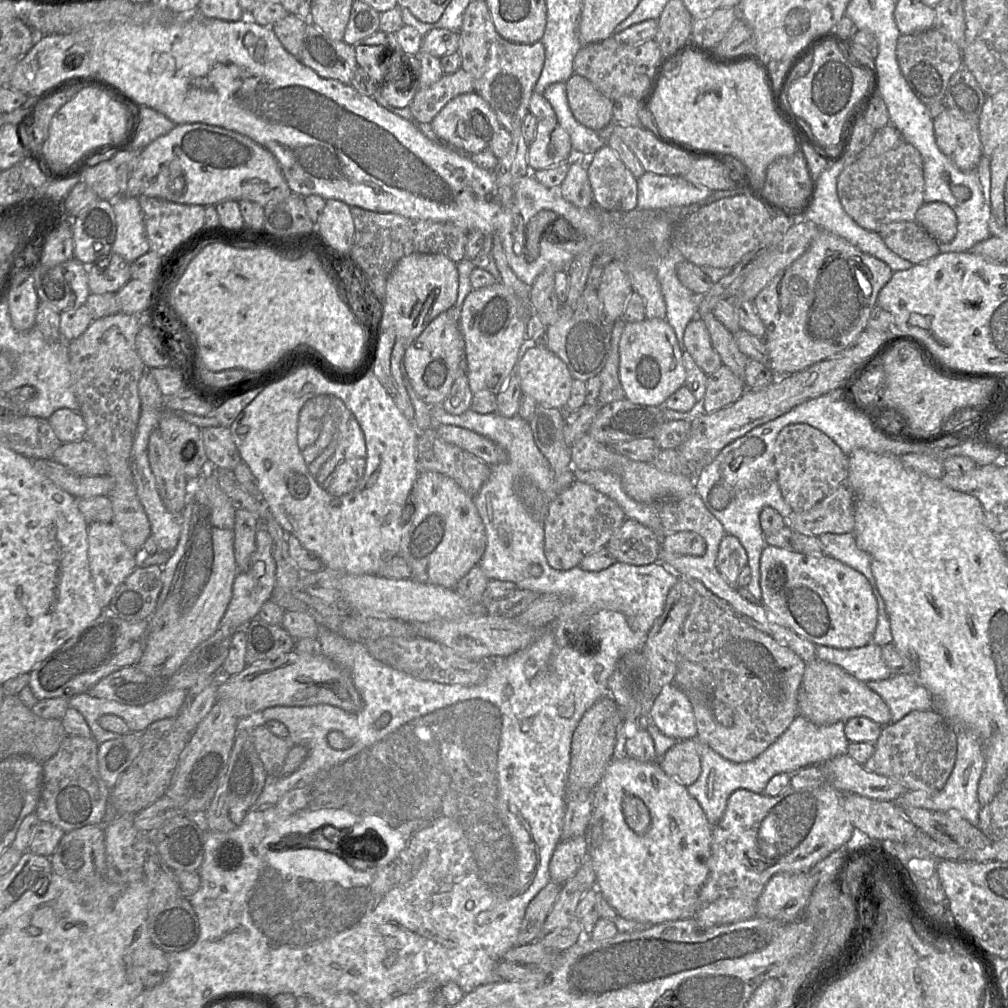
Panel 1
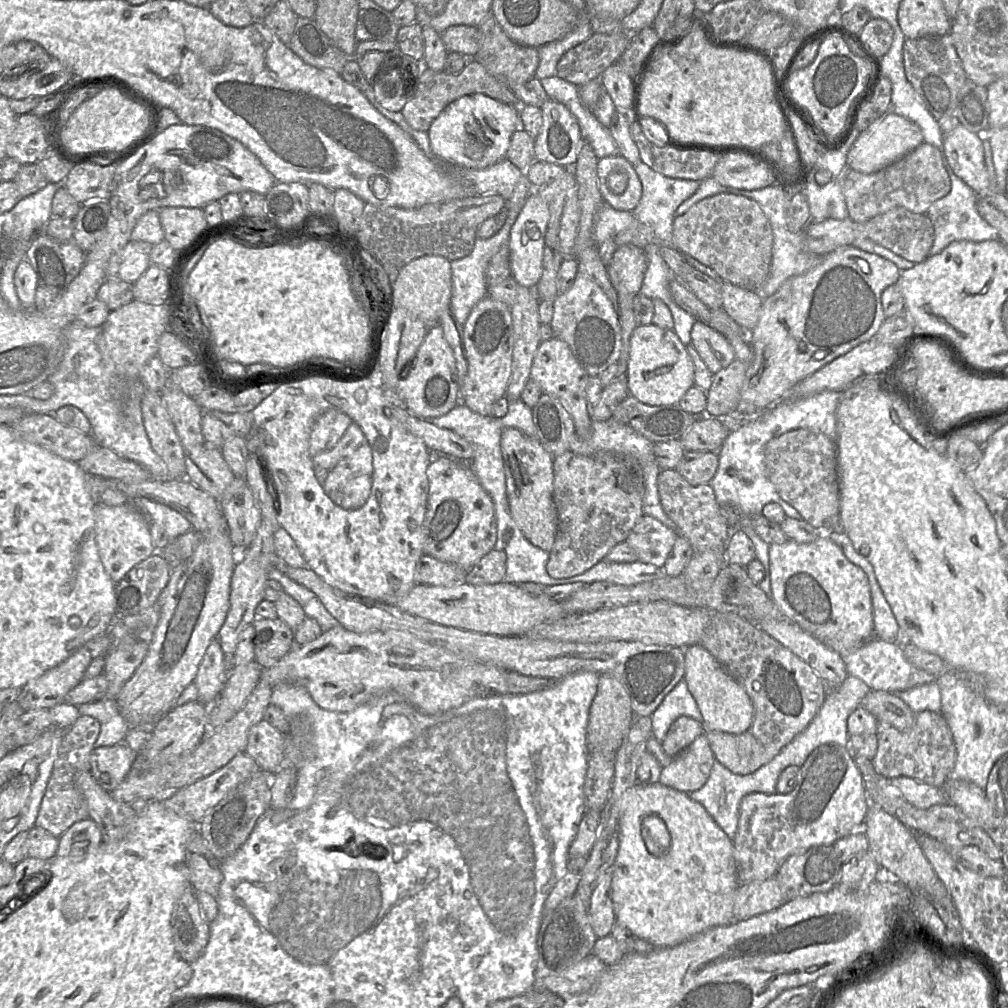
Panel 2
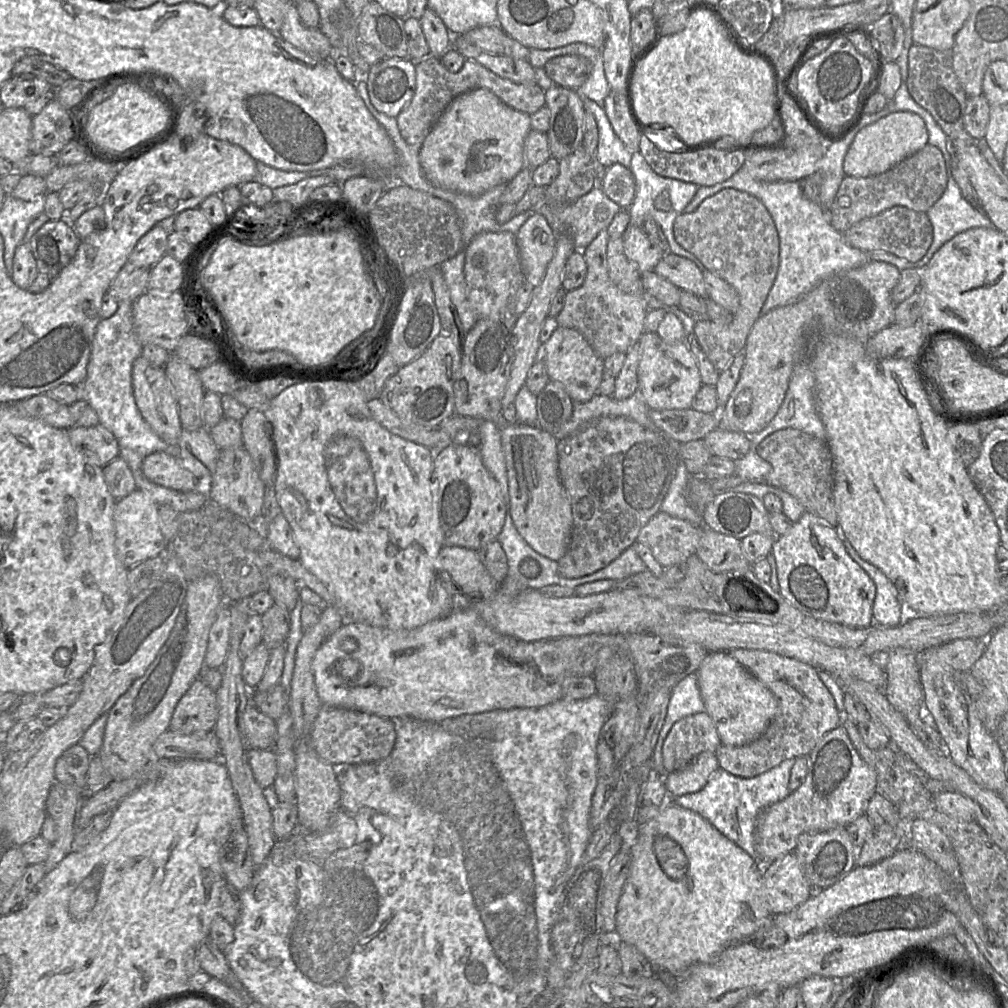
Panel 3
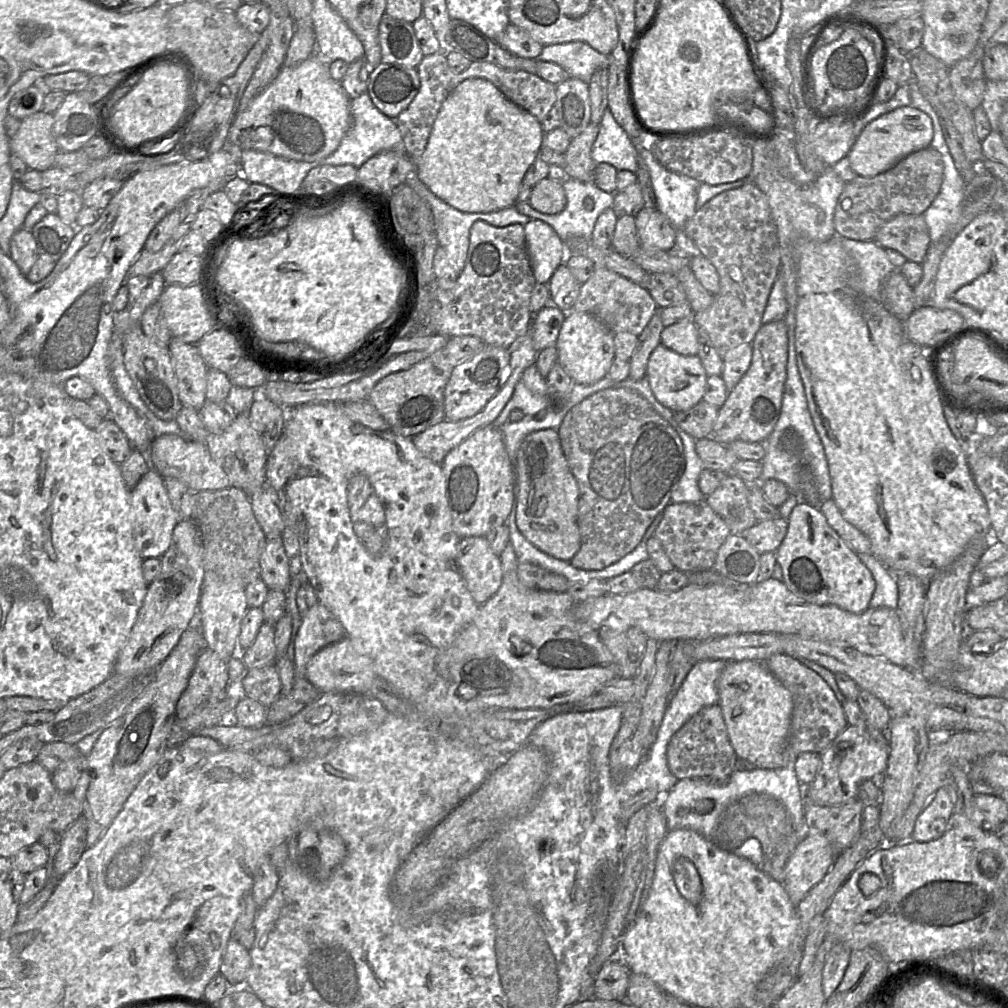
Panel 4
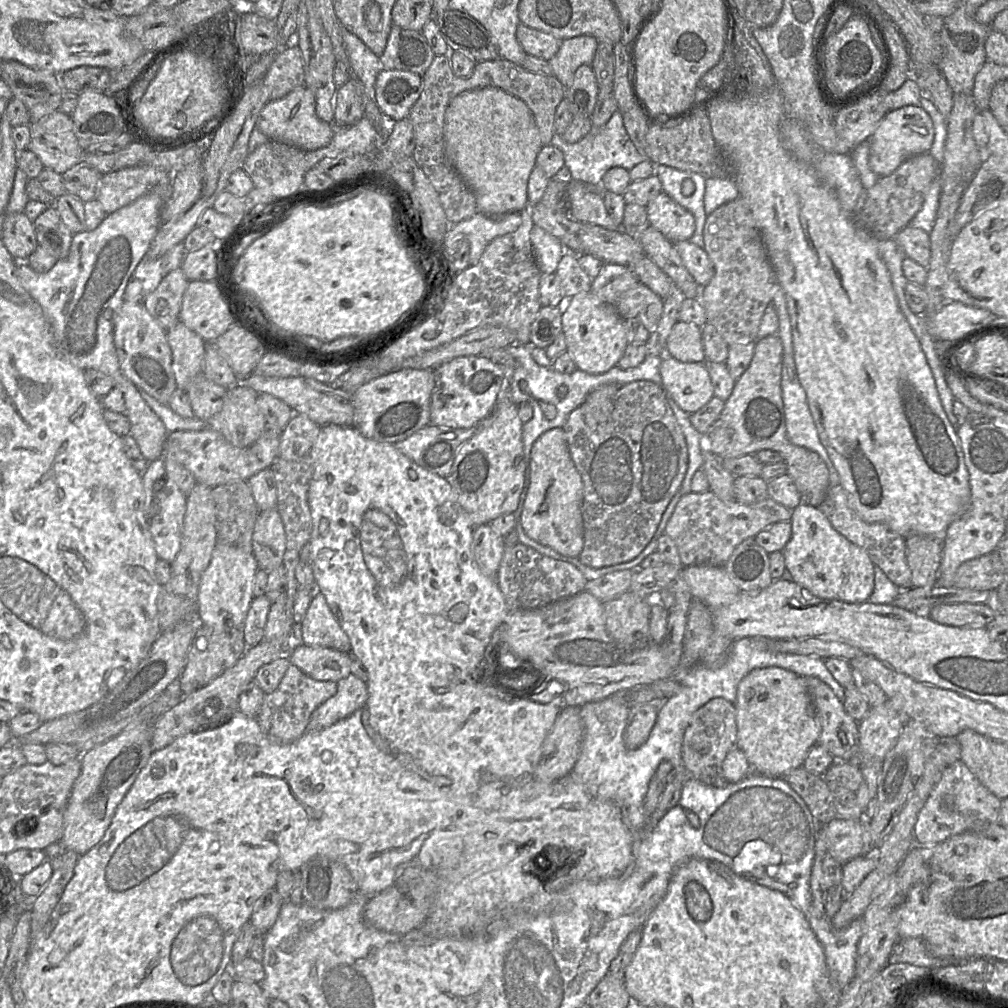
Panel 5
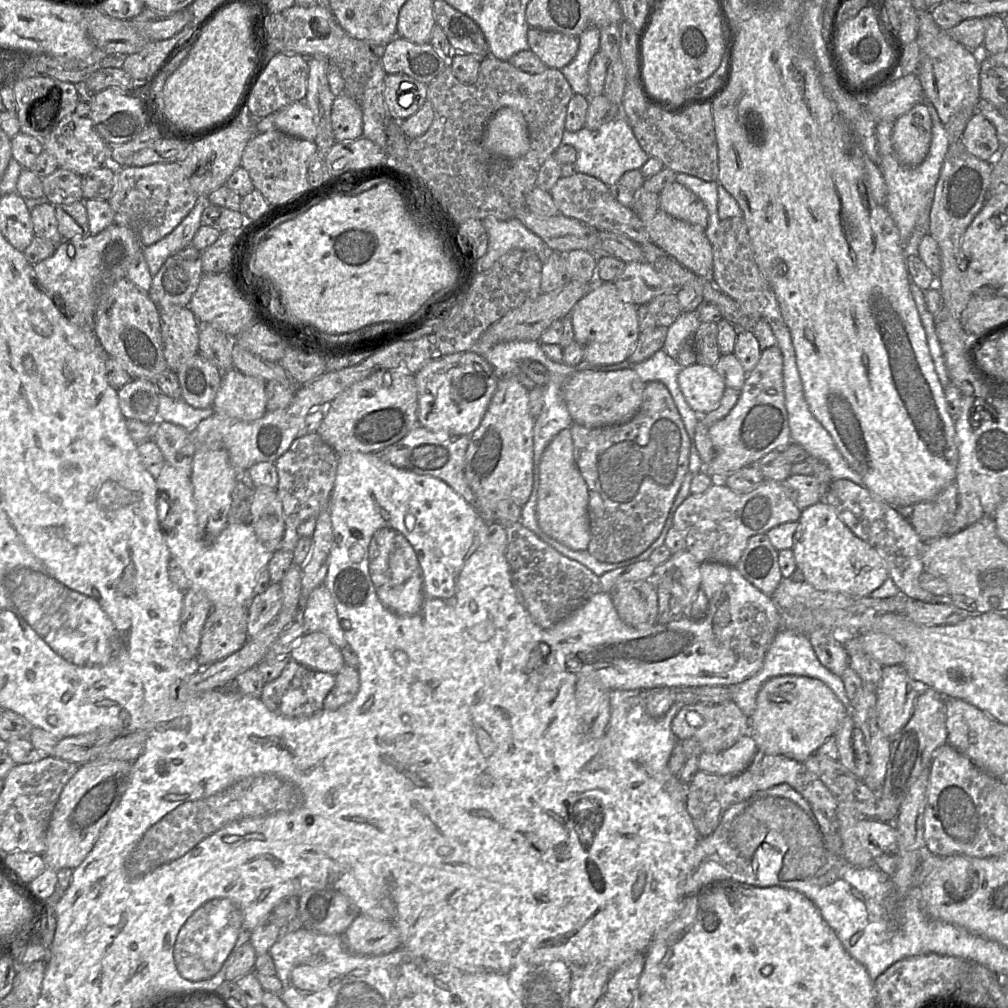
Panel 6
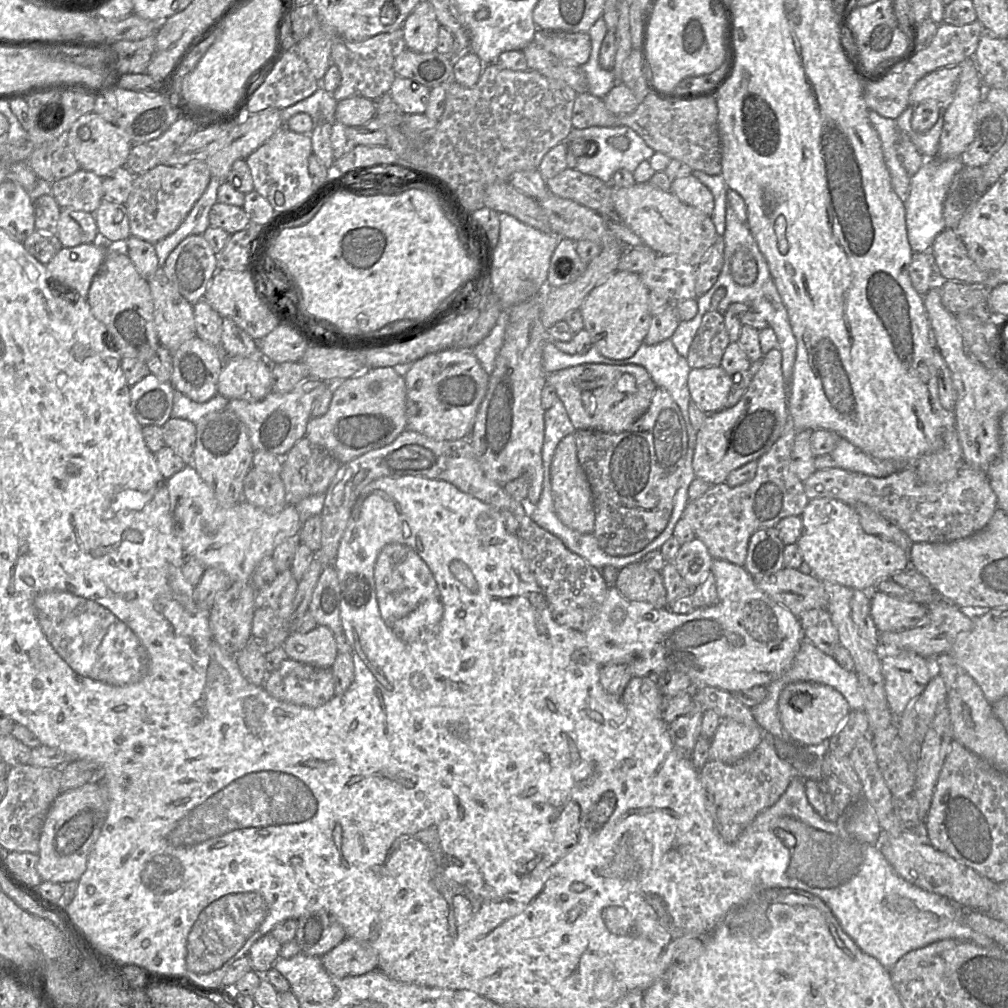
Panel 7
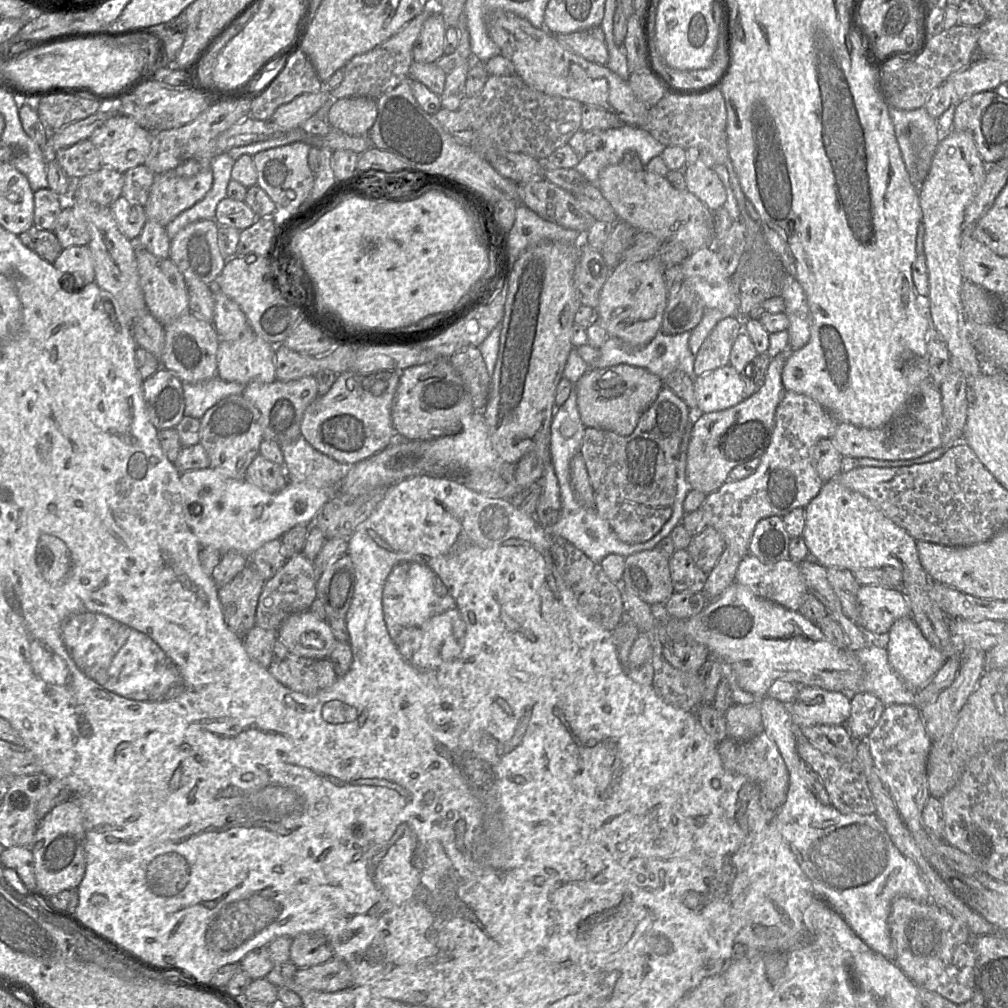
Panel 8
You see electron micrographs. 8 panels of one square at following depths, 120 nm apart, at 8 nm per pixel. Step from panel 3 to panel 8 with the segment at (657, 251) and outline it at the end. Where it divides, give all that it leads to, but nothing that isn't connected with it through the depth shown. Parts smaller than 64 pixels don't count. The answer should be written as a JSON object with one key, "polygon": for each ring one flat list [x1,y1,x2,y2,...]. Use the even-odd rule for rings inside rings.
{"polygon":[[704,164,685,166,687,191,694,194,712,212,720,209,727,199,727,189,713,168]]}

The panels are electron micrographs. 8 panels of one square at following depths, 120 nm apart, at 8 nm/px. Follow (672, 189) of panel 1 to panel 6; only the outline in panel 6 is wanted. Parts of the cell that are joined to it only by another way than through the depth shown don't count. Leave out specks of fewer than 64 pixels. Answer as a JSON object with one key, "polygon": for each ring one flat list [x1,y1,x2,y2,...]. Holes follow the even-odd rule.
{"polygon":[[677,173,675,182,692,191,706,206,709,212,709,221,705,233,711,243,715,242,715,236,721,221,718,214,718,180,705,181,689,174]]}

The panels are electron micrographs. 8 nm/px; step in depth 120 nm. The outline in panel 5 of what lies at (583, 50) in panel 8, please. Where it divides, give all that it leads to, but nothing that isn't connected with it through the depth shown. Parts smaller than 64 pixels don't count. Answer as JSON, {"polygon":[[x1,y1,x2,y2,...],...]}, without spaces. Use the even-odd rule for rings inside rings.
{"polygon":[[520,23,517,27,516,37,527,54,545,60,550,60,556,55,563,40,546,32,528,27,523,23]]}

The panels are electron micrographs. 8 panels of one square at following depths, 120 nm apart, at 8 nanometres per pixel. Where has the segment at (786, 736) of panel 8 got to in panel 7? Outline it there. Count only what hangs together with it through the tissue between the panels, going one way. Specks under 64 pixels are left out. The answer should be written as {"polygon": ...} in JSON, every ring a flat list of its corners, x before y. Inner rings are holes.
{"polygon":[[801,775,793,778,777,802,760,812,733,842,740,859,735,872,741,879,755,884,761,891,792,888,817,896,828,905,857,946,887,969,910,951,943,939,970,941,981,946,996,944,962,921,956,906,959,904,907,882,895,872,878,846,852,837,842,821,823,819,808,801,804,780]]}

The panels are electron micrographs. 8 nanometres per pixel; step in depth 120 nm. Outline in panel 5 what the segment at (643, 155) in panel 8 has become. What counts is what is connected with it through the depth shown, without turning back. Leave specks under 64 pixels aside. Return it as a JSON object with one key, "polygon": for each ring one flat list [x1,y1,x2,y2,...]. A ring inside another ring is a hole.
{"polygon":[[617,110,609,121,600,129,592,130,584,138,567,143,561,134,554,134,551,145,558,147,564,154,564,165,570,170,572,179,594,185,601,185,604,174,613,167,627,170,645,160,631,141,623,122,623,114]]}

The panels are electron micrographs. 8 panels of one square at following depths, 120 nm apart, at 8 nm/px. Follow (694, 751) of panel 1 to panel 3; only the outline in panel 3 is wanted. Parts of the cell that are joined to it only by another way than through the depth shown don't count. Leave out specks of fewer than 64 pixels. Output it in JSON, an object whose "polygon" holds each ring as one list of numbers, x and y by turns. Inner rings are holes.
{"polygon":[[705,751,700,753,693,762,685,768,666,773,664,785,670,797,682,796,701,790,709,776,719,767,715,753]]}

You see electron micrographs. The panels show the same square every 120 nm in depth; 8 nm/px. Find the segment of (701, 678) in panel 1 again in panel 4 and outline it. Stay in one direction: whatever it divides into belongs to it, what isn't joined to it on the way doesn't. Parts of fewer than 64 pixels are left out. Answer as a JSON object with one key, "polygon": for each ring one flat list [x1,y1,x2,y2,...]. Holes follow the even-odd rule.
{"polygon":[[777,653,764,661,766,667,790,692,793,710,789,733,780,747,782,757,792,764,803,752,821,753,848,726,842,705,826,681,800,659]]}

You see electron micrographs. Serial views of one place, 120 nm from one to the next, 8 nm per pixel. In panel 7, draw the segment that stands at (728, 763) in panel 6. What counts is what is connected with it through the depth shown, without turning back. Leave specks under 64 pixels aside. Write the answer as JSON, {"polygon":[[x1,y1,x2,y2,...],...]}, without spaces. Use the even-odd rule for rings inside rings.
{"polygon":[[722,719,711,739,708,760,734,763,750,753,762,740,762,729]]}

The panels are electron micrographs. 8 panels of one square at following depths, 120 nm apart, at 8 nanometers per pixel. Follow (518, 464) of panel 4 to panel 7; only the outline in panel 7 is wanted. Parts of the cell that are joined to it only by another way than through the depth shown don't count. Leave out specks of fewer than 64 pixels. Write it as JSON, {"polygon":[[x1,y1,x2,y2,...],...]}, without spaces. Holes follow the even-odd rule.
{"polygon":[[575,433,564,437,557,445,550,465,550,481,555,512,559,520,579,533,592,533,595,525,593,494,578,460]]}

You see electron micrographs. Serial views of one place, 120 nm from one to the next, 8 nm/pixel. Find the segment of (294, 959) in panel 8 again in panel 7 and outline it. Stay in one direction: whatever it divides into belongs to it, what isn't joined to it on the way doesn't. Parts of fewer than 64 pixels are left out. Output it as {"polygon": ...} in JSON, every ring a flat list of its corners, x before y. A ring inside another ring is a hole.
{"polygon":[[326,911,305,913,297,920,295,939,305,955,322,957,346,938,343,926]]}

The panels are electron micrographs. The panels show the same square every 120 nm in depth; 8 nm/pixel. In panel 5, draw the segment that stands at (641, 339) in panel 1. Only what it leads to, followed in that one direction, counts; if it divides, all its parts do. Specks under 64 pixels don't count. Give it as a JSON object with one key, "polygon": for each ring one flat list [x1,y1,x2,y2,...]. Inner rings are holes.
{"polygon":[[670,354,662,357,660,375,663,390,677,405,691,414,714,397,712,381,705,363,680,362]]}

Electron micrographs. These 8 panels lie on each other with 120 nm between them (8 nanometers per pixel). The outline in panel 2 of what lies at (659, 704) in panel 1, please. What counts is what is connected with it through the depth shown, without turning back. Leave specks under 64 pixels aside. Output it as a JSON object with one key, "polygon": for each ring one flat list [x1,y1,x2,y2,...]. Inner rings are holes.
{"polygon":[[684,679,664,697,650,715,652,735,662,744,672,723,681,716,688,716,703,724,702,714]]}

